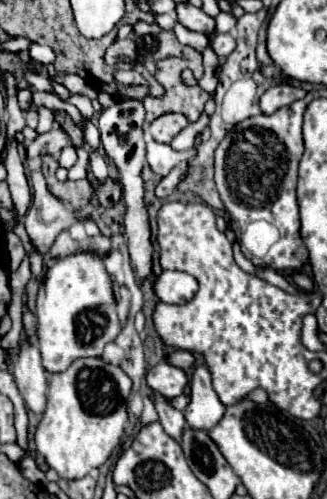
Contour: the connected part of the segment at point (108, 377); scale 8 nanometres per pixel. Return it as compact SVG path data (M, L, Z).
M78 358L68 370L50 376L48 404L34 442L46 464L54 468L60 478L82 478L108 460L128 422L126 400L130 388L130 376L120 366L112 366L102 358Z

